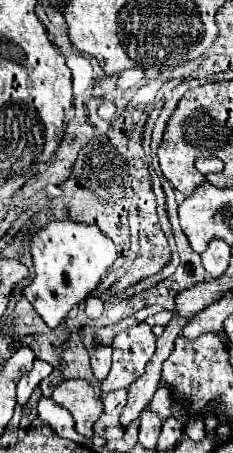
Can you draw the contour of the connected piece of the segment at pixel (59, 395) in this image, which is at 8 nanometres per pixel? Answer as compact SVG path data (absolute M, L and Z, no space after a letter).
M65 379L57 385L51 399L73 415L75 431L79 435L93 437L93 425L103 411L103 403L85 379Z

